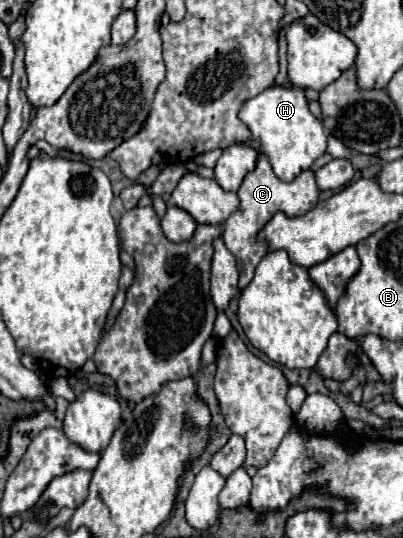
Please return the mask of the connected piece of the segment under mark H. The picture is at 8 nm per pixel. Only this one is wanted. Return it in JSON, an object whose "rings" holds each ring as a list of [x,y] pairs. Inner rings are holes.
{"rings":[[[270,87],[260,95],[248,99],[242,105],[238,117],[250,129],[252,139],[260,143],[276,177],[282,181],[292,181],[302,171],[310,169],[310,165],[326,151],[324,127],[310,113],[306,95],[300,87],[292,87],[292,89]]]}

